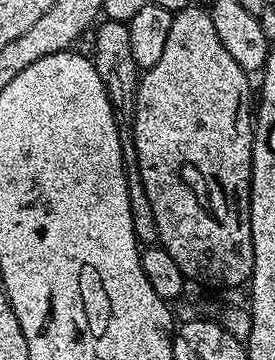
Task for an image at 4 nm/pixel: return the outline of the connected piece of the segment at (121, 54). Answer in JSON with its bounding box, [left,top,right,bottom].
[93,19,157,244]

